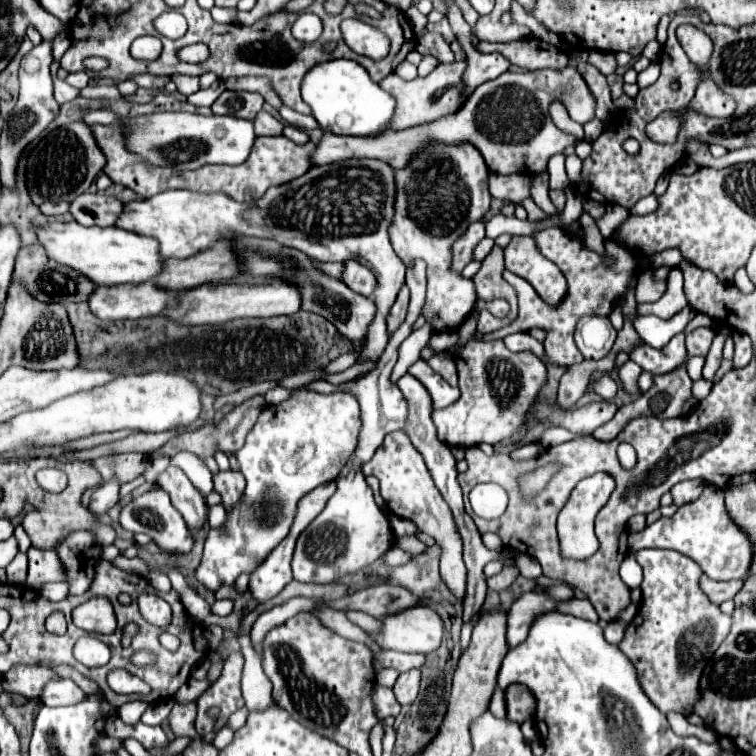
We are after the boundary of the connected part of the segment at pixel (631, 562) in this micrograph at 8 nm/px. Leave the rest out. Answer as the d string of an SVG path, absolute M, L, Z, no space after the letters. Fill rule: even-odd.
M628 555L624 559L624 563L620 565L620 577L630 589L634 589L642 583L642 567L636 563L636 559L632 555Z

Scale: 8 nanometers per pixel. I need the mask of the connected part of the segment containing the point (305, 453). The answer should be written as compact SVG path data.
M292 389L290 397L278 405L268 405L262 409L256 425L246 437L244 447L235 452L240 471L246 477L246 489L238 505L232 511L226 511L226 521L218 527L208 531L204 541L204 557L200 567L196 569L196 579L210 591L216 591L222 585L232 585L238 575L252 573L260 559L266 559L268 553L288 535L298 501L312 489L322 483L334 481L340 469L346 465L352 449L356 449L356 437L360 433L360 407L358 399L352 393L316 393L310 389Z

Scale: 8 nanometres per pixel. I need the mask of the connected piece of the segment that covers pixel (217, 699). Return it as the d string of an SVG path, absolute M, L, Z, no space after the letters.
M240 653L230 655L224 661L224 669L220 679L208 687L208 691L204 691L198 697L198 719L196 719L196 731L200 737L204 737L206 733L212 731L212 717L208 715L208 711L212 707L220 709L220 715L232 715L238 707L244 705L242 699L242 691L240 691L240 675L242 675L242 665L244 665L244 657Z

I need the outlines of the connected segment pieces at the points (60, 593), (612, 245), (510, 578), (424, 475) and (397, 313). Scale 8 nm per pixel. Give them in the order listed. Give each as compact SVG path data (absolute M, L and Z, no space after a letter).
M66 582L47 583L39 591L43 597L56 602L68 595L68 584Z
M554 227L554 229L538 231L534 235L536 235L536 241L538 241L542 255L552 259L558 267L562 267L562 273L568 279L568 293L560 305L550 307L538 297L538 293L534 291L534 287L526 279L510 273L510 271L504 271L504 279L516 289L520 313L510 325L506 325L494 333L486 333L484 339L486 341L504 339L510 333L520 333L520 331L530 331L532 327L540 327L546 331L544 349L548 353L548 359L556 365L570 367L570 365L582 361L582 355L574 343L574 329L576 329L576 323L580 321L580 315L608 315L612 311L612 301L624 295L626 285L630 283L630 277L640 267L640 257L636 257L632 251L628 251L620 243L608 239L606 241L606 257L612 259L612 265L606 265L602 255L588 251L586 245L578 237L572 237L572 233L568 233L564 229Z
M508 565L508 567L504 567L498 575L494 575L494 577L488 579L488 589L494 589L494 591L500 593L500 591L508 589L508 587L516 581L518 575L520 575L518 569L516 569L514 565Z
M402 431L390 433L384 439L384 443L380 445L380 449L376 451L376 455L372 457L372 461L362 465L362 473L374 475L380 479L382 497L392 513L396 513L402 519L410 519L436 541L436 545L442 549L440 575L442 575L444 583L448 585L448 589L458 599L464 599L466 597L466 565L462 561L462 537L456 529L456 523L454 523L448 503L442 499L440 491L436 489L436 485L424 465L424 459L420 457L420 453L412 445L412 441L408 441L408 435Z
M402 289L402 291L398 293L398 299L396 299L394 307L390 309L390 315L388 315L388 331L390 331L390 333L394 333L394 329L404 321L406 309L408 309L408 299L410 299L408 291Z

